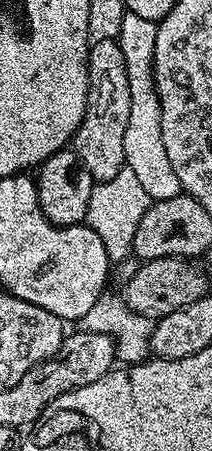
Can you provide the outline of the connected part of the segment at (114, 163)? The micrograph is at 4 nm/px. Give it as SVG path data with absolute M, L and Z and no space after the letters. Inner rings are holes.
M101 39L100 41L91 41L87 50L87 102L85 103L85 115L81 119L81 123L77 127L73 138L73 148L75 153L81 159L81 163L85 167L85 171L89 171L89 175L95 182L107 181L113 179L121 169L128 164L129 150L125 147L125 126L129 123L129 75L125 71L125 55L121 55L121 47L116 39Z

